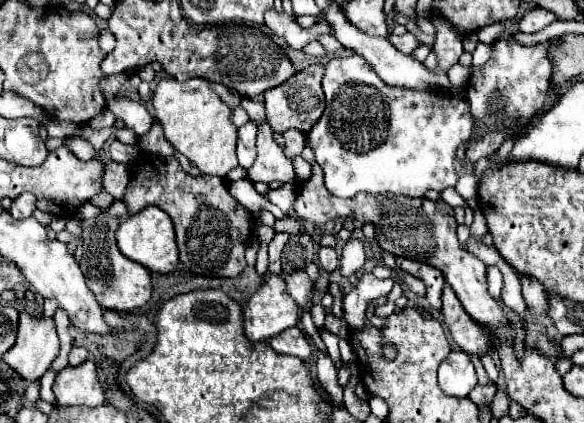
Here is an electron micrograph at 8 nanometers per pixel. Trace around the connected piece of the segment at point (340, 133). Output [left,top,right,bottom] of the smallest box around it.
[306,55,474,197]

